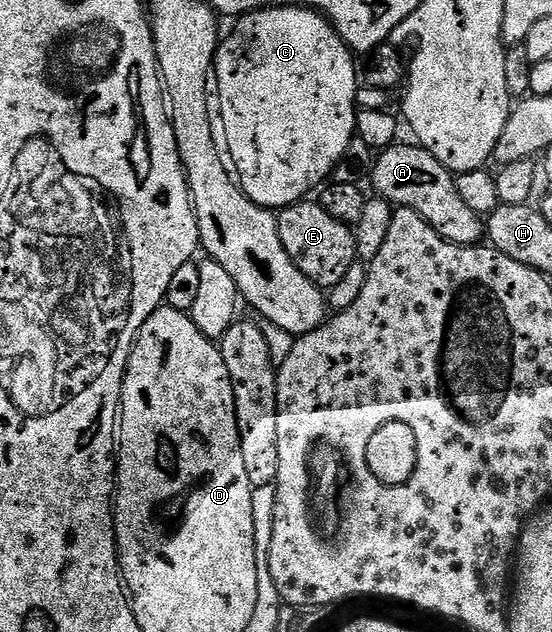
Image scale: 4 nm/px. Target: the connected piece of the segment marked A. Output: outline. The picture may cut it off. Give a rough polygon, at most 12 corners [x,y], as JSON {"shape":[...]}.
{"shape":[[420,145],[382,150],[381,199],[414,210],[443,240],[475,247],[485,217]]}

